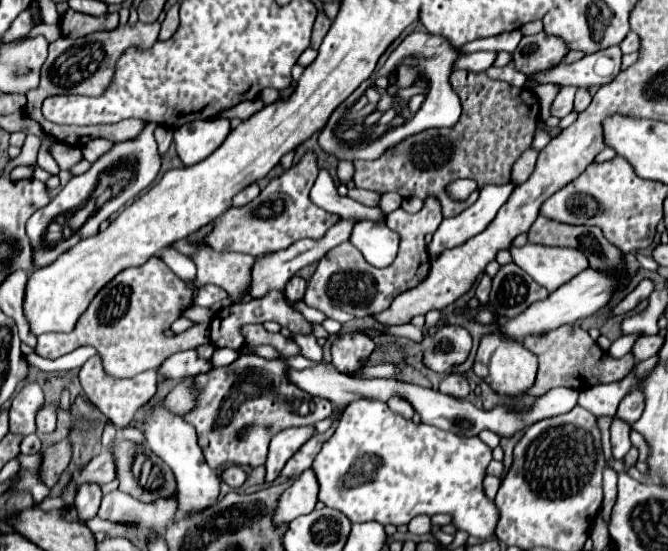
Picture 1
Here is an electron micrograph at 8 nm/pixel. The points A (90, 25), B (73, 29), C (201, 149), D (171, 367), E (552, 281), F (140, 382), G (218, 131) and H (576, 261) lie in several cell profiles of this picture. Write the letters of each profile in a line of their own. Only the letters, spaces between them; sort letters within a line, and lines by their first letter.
A B
C G
D
E H
F

